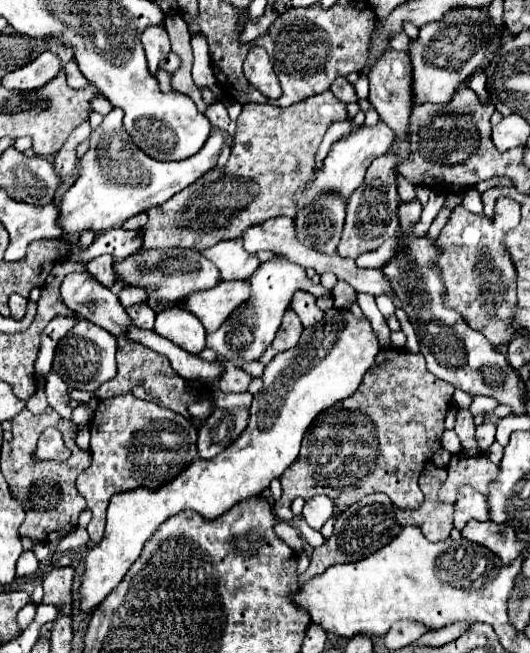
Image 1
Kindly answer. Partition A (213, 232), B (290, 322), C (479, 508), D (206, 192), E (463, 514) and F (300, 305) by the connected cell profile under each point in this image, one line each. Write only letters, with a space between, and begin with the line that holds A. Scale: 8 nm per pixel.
A D
B
C E
F

